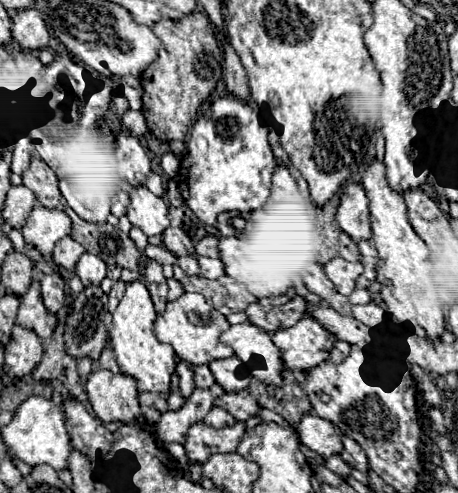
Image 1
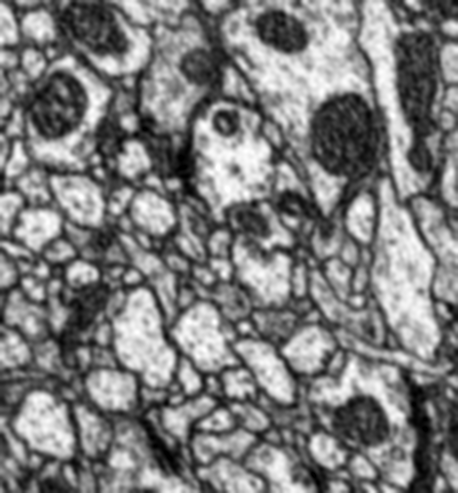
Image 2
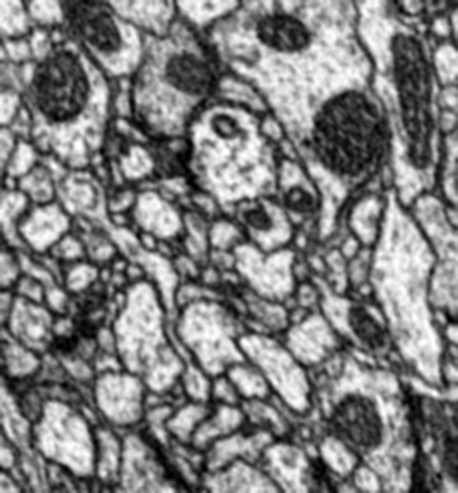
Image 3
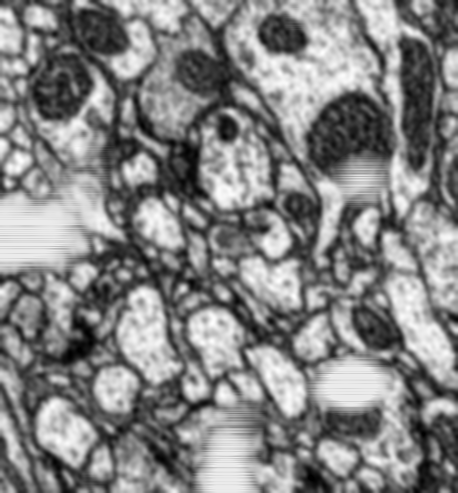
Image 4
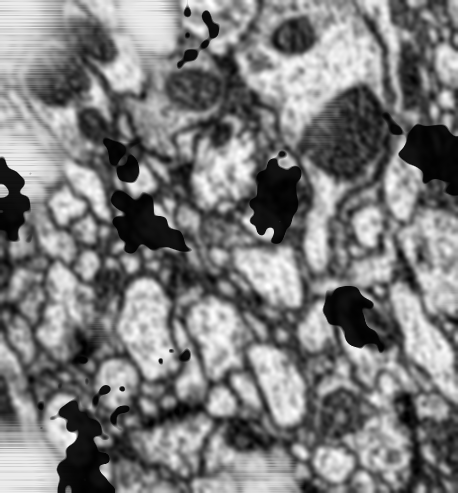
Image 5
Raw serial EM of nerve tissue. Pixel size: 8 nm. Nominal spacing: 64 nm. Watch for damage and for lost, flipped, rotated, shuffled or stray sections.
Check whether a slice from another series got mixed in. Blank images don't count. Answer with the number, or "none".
none

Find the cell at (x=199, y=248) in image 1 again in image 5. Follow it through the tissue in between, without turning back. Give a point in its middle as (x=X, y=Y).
(x=217, y=231)

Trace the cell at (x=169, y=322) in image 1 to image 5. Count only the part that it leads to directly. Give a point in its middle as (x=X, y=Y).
(x=216, y=324)

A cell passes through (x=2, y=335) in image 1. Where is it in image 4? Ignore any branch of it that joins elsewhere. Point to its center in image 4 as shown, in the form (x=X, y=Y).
(x=7, y=292)

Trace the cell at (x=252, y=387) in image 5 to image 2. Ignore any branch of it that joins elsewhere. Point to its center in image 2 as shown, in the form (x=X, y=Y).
(x=238, y=384)

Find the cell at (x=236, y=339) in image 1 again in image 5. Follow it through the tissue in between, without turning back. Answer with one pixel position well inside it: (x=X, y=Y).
(x=286, y=393)

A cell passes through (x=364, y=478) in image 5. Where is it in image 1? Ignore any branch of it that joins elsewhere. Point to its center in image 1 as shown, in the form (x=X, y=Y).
(x=355, y=455)

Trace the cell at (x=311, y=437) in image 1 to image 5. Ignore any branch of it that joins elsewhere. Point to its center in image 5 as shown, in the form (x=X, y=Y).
(x=336, y=465)

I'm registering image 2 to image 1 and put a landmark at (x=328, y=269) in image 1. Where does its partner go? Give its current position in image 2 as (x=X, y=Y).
(x=327, y=272)

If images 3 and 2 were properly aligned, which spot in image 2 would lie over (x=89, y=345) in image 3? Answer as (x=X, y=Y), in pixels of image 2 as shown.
(x=87, y=341)

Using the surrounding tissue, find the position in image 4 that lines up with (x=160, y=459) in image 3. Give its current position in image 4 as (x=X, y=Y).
(x=154, y=447)

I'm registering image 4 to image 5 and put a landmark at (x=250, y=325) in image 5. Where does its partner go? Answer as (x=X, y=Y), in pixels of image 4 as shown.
(x=252, y=332)

